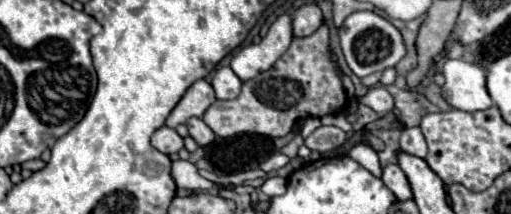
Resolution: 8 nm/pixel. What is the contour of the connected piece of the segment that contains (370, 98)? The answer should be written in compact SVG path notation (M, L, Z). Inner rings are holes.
M373 87L363 97L361 103L371 107L373 111L391 111L393 109L393 97L385 87Z

